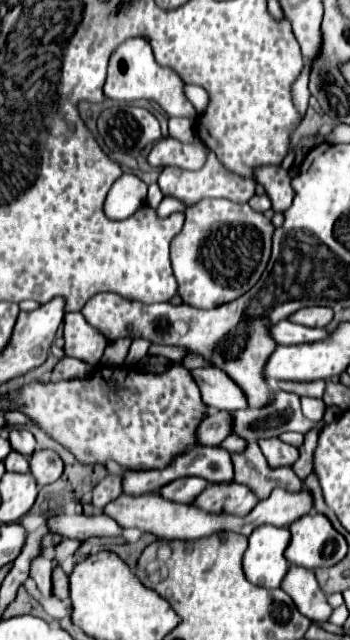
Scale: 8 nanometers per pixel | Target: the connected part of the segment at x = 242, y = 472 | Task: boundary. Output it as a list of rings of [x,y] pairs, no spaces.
[[[250,443],[242,453],[234,453],[232,463],[234,481],[254,491],[258,499],[266,499],[266,495],[270,495],[274,487],[284,487],[290,491],[302,489],[302,481],[296,477],[292,467],[272,469],[256,443]]]

